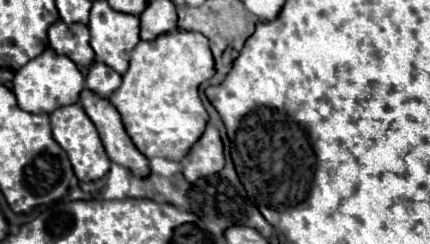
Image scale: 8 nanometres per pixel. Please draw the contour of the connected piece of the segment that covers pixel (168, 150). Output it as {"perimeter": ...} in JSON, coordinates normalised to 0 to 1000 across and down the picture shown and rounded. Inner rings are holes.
{"perimeter":[[[405,119],[312,193],[302,275],[284,307],[284,348],[256,389],[256,422],[284,471],[293,545],[335,643],[419,660],[465,570],[484,463],[465,414],[460,357],[493,307],[493,217],[484,160],[465,135]]]}

